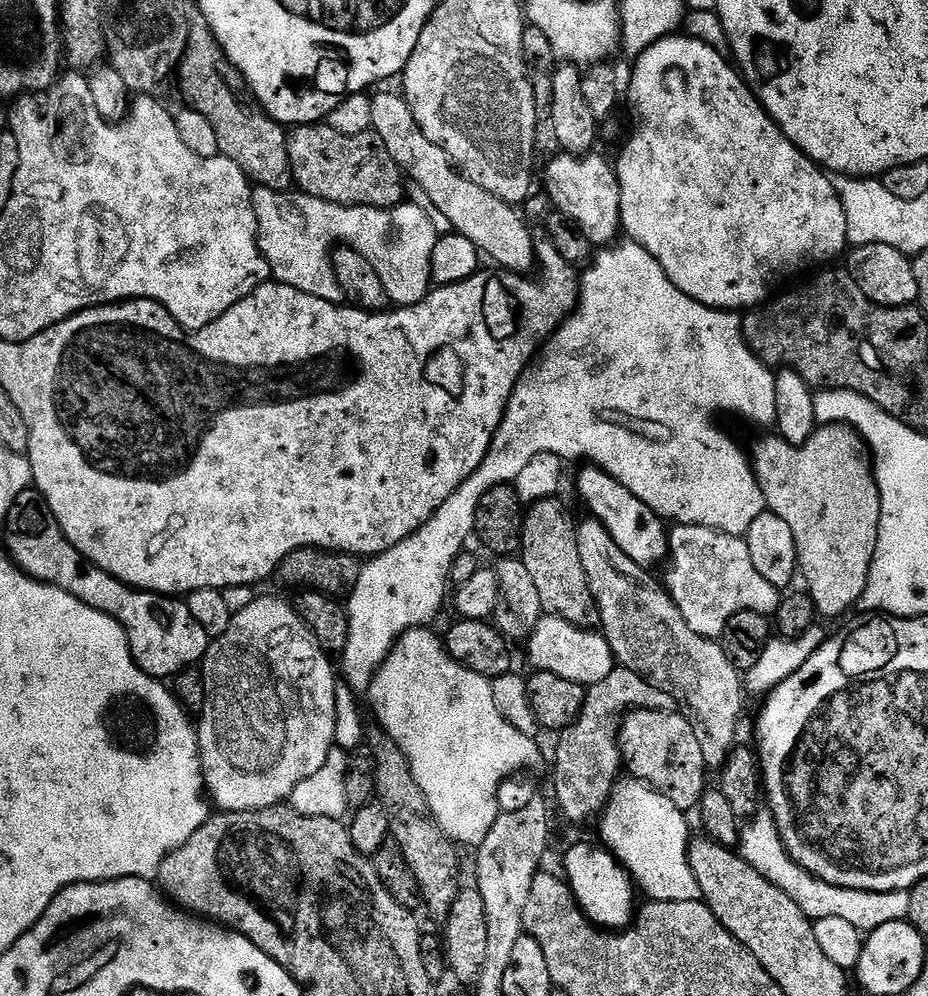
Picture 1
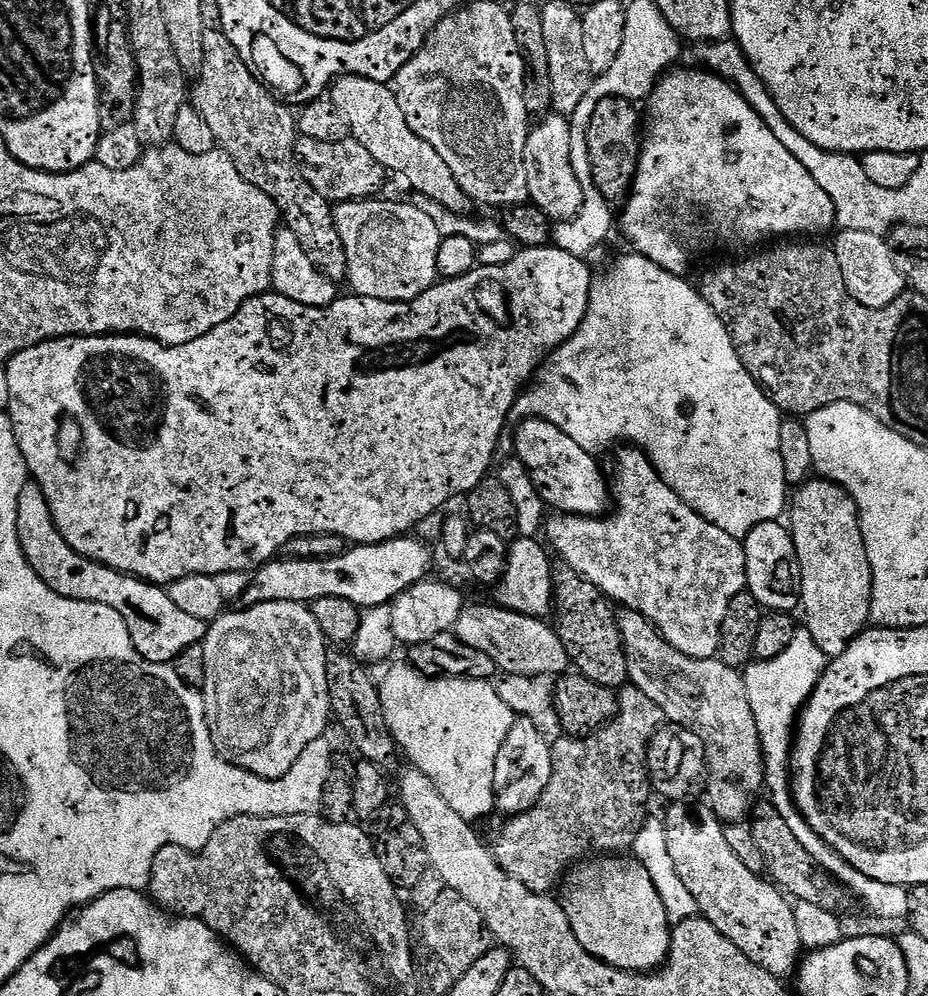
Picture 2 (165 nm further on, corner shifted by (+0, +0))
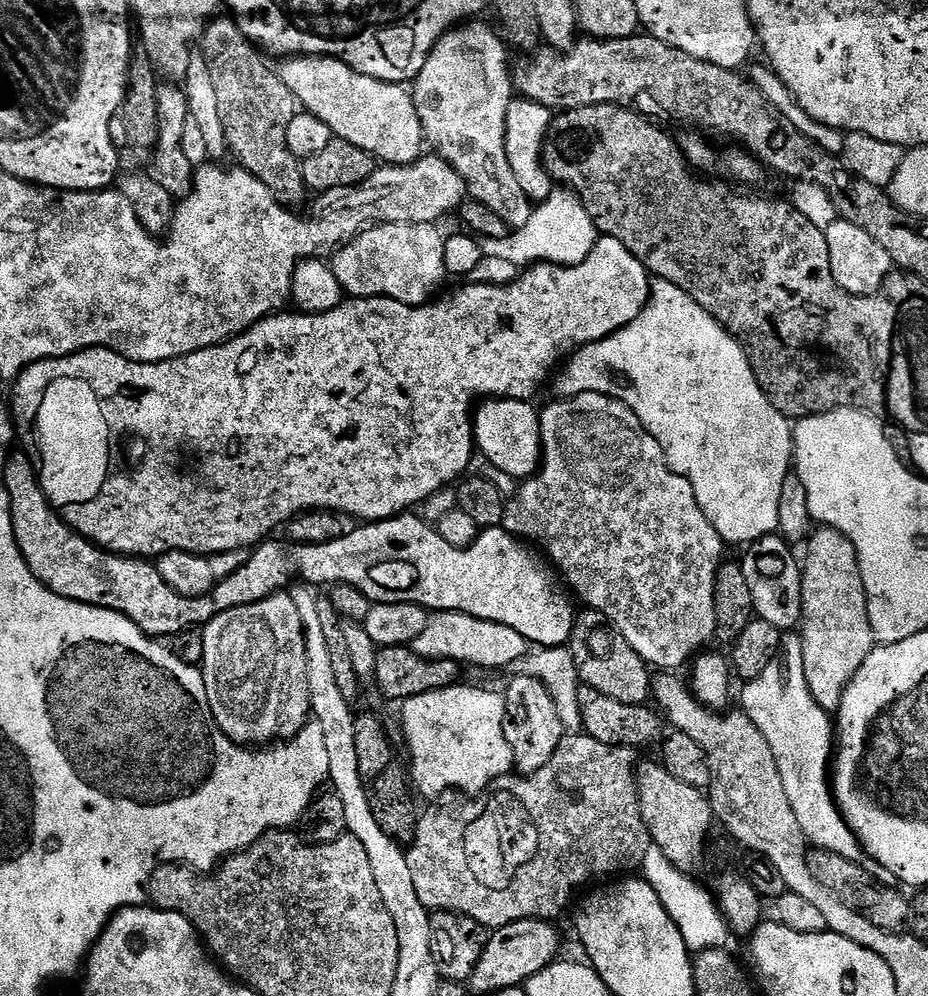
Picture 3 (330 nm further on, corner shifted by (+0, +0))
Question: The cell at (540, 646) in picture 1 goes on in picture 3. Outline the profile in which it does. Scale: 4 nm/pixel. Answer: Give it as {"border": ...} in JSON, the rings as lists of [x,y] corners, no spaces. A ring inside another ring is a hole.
{"border":[[[433,611],[426,622],[422,634],[411,644],[411,649],[427,660],[456,660],[461,666],[473,664],[476,668],[511,669],[514,662],[527,656],[530,645],[518,630],[510,630],[510,626],[502,626],[498,622],[486,622],[482,618],[474,618],[461,612]]]}

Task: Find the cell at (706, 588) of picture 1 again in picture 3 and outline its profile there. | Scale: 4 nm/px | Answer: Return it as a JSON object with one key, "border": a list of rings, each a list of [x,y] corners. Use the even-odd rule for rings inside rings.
{"border":[[[587,392],[577,396],[553,399],[553,404],[539,409],[540,413],[540,451],[542,459],[540,470],[519,485],[520,488],[504,505],[504,522],[502,527],[509,534],[525,542],[537,540],[539,551],[554,565],[555,571],[562,577],[563,583],[573,593],[577,592],[585,600],[589,609],[598,611],[630,642],[644,663],[656,670],[678,670],[687,665],[703,649],[703,644],[713,643],[716,634],[716,615],[714,614],[714,594],[716,593],[716,575],[720,565],[725,563],[726,545],[723,538],[714,530],[714,526],[702,514],[698,498],[694,498],[694,486],[684,476],[679,476],[666,462],[662,446],[638,422],[621,400],[603,396],[597,392]]]}

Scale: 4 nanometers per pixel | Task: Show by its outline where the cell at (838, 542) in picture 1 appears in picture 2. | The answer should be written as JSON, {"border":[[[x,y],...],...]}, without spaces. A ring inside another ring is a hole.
{"border":[[[809,478],[795,489],[790,500],[790,516],[791,512],[790,531],[802,574],[802,624],[810,630],[810,638],[818,642],[818,650],[822,650],[824,657],[835,658],[846,651],[850,642],[854,642],[854,638],[869,627],[872,619],[872,571],[870,558],[866,554],[866,542],[862,538],[860,515],[852,495],[840,485],[823,478]]]}

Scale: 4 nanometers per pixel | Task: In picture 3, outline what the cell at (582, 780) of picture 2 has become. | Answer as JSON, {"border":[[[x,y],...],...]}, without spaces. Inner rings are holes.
{"border":[[[568,734],[558,746],[558,750],[554,750],[554,758],[550,758],[550,762],[546,762],[546,766],[542,766],[542,770],[538,770],[529,776],[521,776],[519,774],[509,774],[507,776],[499,776],[490,787],[479,794],[465,794],[455,790],[449,790],[442,795],[435,797],[431,801],[432,804],[428,809],[419,813],[416,822],[416,833],[411,844],[407,845],[408,861],[410,862],[410,875],[414,882],[414,891],[418,893],[418,902],[422,902],[422,906],[432,912],[457,912],[459,916],[470,918],[474,922],[478,922],[485,930],[495,930],[502,926],[510,926],[510,922],[515,920],[546,920],[549,922],[555,921],[555,916],[560,916],[564,912],[564,907],[572,900],[572,895],[579,890],[583,884],[588,884],[591,880],[596,880],[599,876],[612,876],[608,878],[616,878],[621,874],[632,874],[635,870],[643,869],[644,859],[646,858],[646,850],[650,850],[654,845],[652,843],[652,835],[648,833],[646,822],[642,818],[642,810],[640,809],[640,799],[638,798],[638,786],[636,785],[636,770],[638,767],[637,749],[634,748],[619,748],[618,746],[606,746],[606,742],[598,742],[594,738],[590,738],[587,734]]]}

